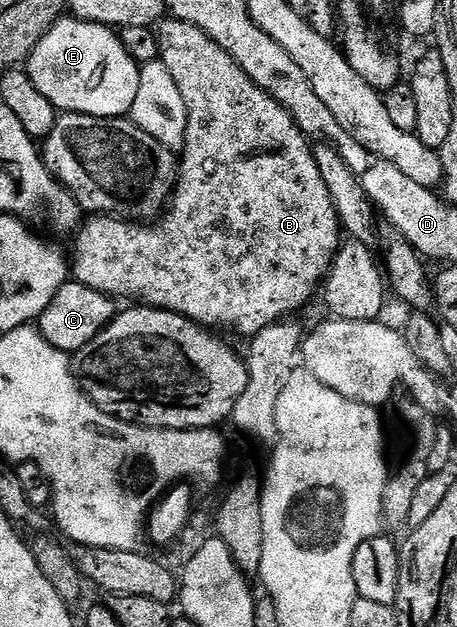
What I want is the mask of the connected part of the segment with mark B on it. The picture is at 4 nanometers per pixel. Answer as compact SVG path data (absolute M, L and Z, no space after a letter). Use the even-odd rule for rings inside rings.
M166 19L159 28L159 43L161 46L160 63L171 74L175 86L179 86L179 94L183 94L185 105L189 111L185 147L179 156L179 171L177 186L173 190L171 203L167 211L150 226L145 222L130 222L113 214L97 214L86 219L76 233L77 245L71 256L71 272L76 283L112 296L129 300L125 302L140 302L151 308L164 308L166 312L178 312L186 316L194 324L200 324L209 330L226 328L229 332L238 332L241 336L252 338L260 334L264 328L292 317L313 295L318 295L323 281L329 274L333 258L343 243L341 219L337 217L335 202L327 190L327 182L323 182L323 174L319 174L317 160L313 156L310 137L302 132L293 120L293 115L271 94L267 94L255 81L223 49L217 45L203 30L191 26L182 20Z

